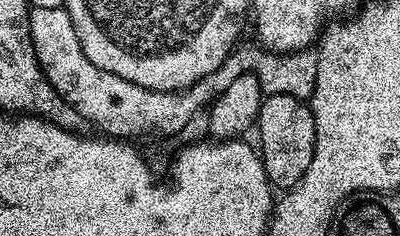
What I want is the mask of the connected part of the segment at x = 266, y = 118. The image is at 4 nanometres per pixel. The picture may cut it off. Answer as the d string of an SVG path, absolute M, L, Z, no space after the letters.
M273 94L264 96L259 105L259 141L257 149L263 159L267 180L276 190L286 191L296 185L309 171L315 154L315 120L310 104L293 95Z

